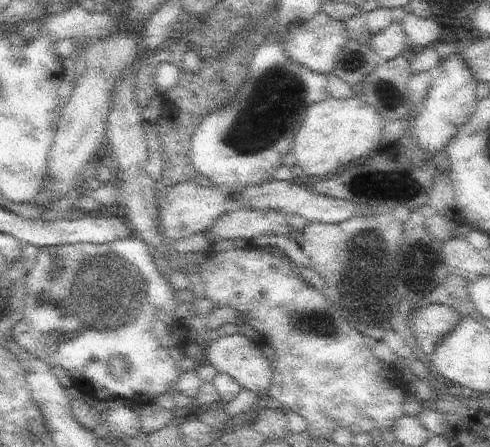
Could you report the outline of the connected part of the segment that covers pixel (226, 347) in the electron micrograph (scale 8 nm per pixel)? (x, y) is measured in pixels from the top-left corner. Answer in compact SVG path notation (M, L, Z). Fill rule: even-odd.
M239 332L206 343L202 361L212 364L219 373L231 376L243 389L255 392L260 398L268 394L273 384L273 365L262 353L261 344Z

